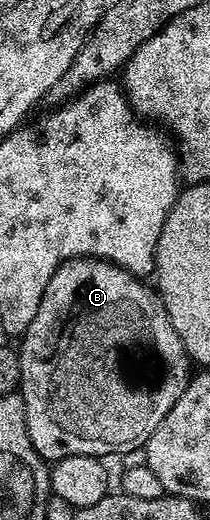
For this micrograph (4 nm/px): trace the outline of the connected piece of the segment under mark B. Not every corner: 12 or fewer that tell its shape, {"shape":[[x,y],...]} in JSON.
{"shape":[[64,261],[18,346],[48,463],[142,450],[189,380],[158,292]]}

